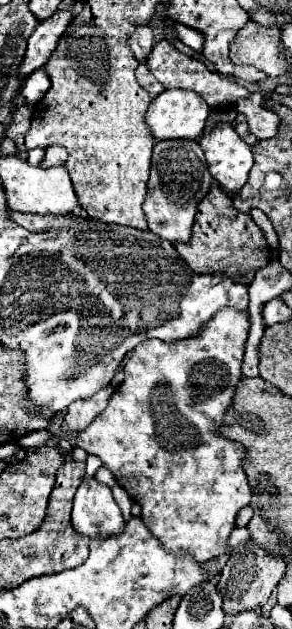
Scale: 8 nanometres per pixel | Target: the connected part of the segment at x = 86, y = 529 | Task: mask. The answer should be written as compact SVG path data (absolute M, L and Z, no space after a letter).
M83 481L73 499L71 523L77 533L89 539L119 535L123 529L123 515L111 495L111 487L95 481Z

